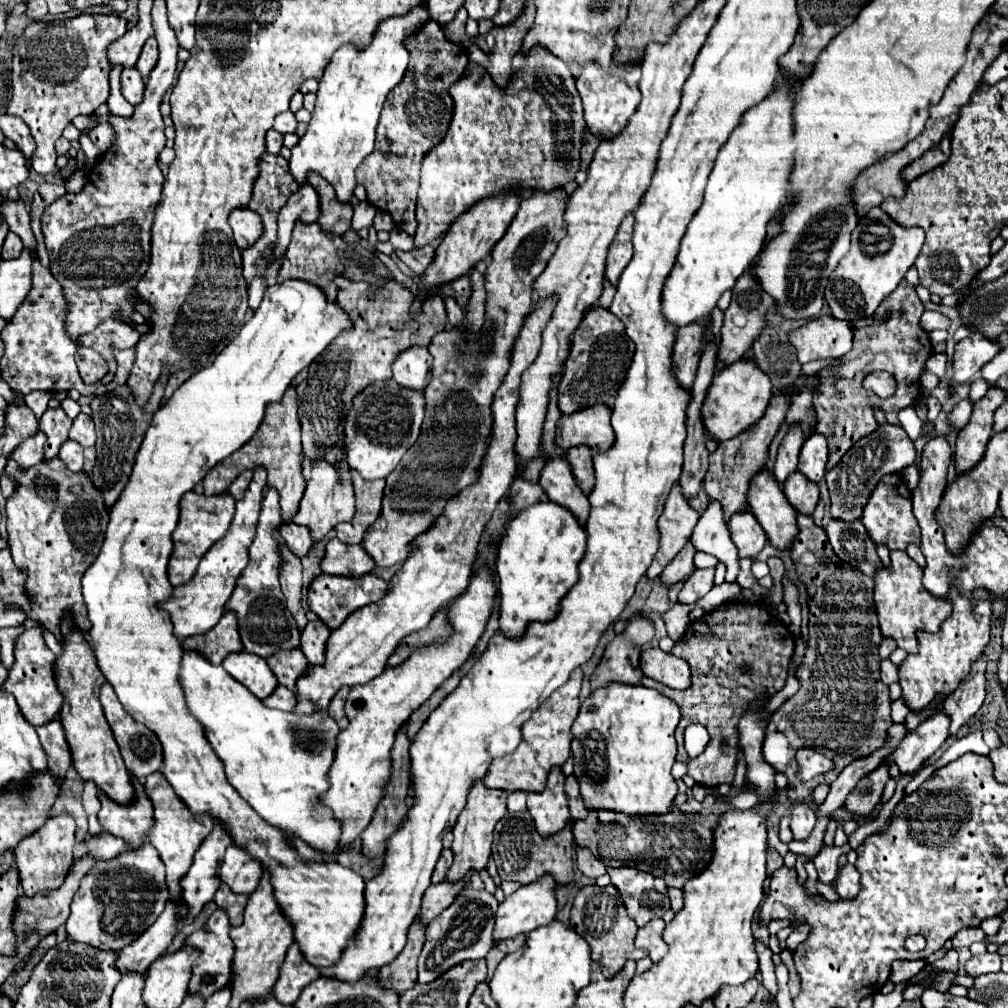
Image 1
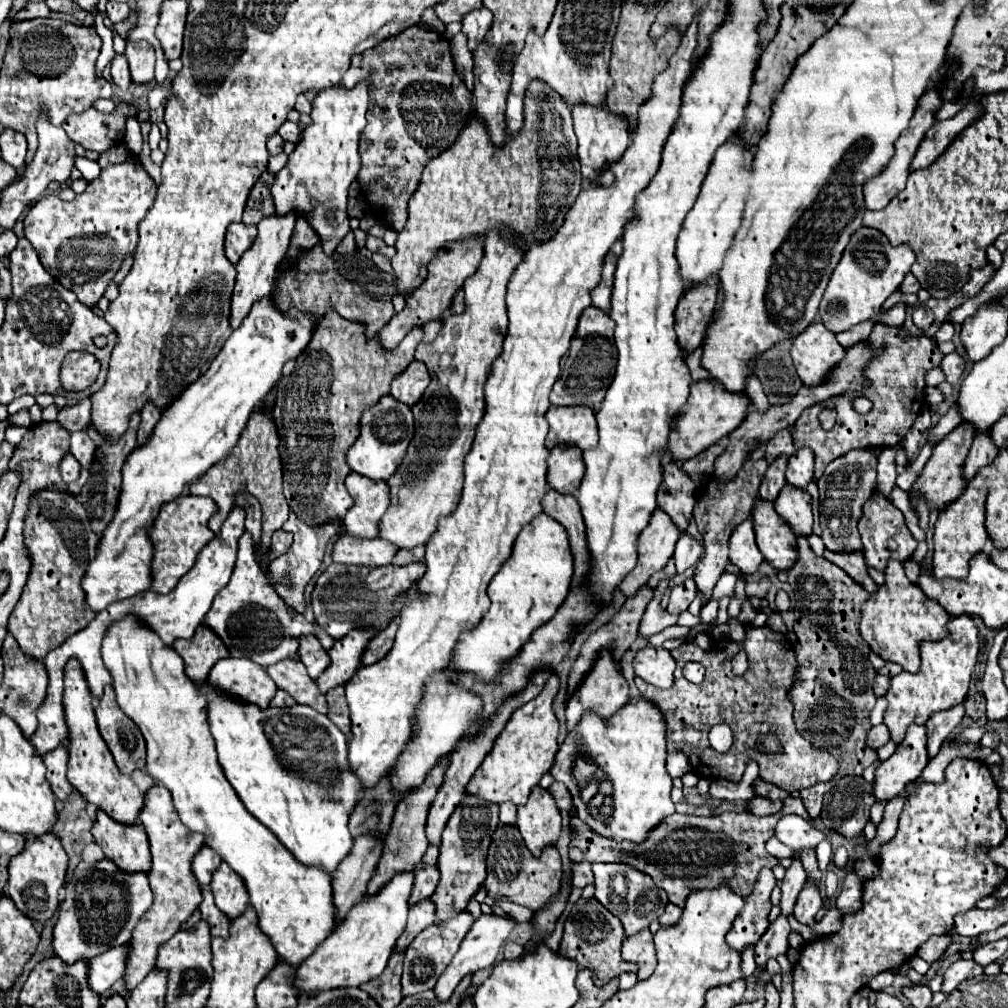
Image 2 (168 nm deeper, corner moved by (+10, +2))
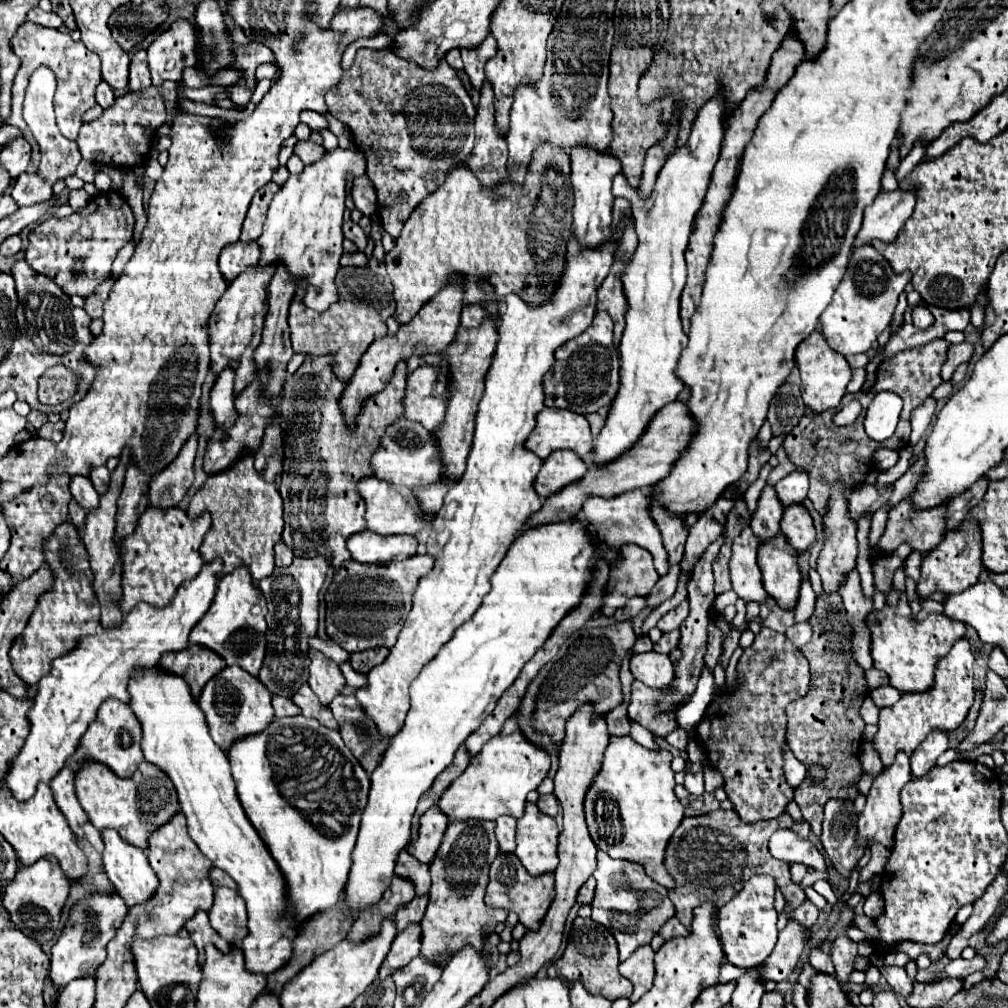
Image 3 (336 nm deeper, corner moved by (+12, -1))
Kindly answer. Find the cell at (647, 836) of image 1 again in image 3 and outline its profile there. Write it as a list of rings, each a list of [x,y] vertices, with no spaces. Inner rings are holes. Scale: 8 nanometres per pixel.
[[[717,810],[695,818],[683,818],[665,848],[665,868],[669,876],[675,880],[675,888],[669,890],[669,900],[673,902],[677,912],[675,916],[681,920],[681,924],[689,928],[693,908],[697,908],[705,900],[715,900],[719,908],[733,900],[753,874],[771,874],[777,886],[781,888],[785,900],[791,902],[793,908],[797,908],[805,900],[805,892],[799,884],[791,880],[789,866],[773,858],[767,848],[769,836],[777,828],[787,826],[795,828],[803,838],[807,838],[811,830],[809,822],[793,822],[793,818],[787,812],[773,820],[761,820],[755,824],[743,822],[735,810]]]

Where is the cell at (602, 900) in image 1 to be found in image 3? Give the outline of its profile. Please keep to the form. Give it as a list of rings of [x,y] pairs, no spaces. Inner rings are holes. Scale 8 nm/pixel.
[[[577,916],[573,922],[573,930],[571,930],[571,936],[569,936],[563,956],[549,966],[547,974],[549,976],[565,976],[569,982],[579,980],[579,982],[583,982],[587,992],[615,1000],[621,996],[631,996],[631,992],[633,992],[633,984],[625,976],[619,974],[617,964],[619,964],[617,942],[615,942],[613,934],[609,934],[609,928],[593,922],[591,918]]]

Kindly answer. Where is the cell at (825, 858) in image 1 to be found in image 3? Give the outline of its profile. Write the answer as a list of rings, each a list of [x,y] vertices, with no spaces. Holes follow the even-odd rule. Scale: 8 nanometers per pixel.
[[[789,918],[787,926],[779,932],[779,940],[771,952],[771,956],[763,962],[765,966],[765,980],[787,980],[795,968],[797,962],[807,946],[809,938],[807,938],[807,928],[803,924],[799,924],[797,920]]]

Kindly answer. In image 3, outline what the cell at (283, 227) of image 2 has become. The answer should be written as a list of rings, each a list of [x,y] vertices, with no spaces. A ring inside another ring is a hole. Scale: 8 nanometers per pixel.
[[[257,264],[249,266],[243,274],[239,274],[217,302],[213,316],[209,318],[209,340],[211,340],[211,368],[215,374],[225,366],[233,366],[237,370],[237,392],[241,392],[251,380],[255,372],[253,350],[261,342],[263,318],[267,314],[267,286],[275,274],[273,264]]]

